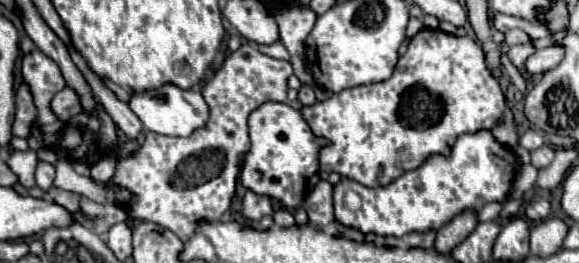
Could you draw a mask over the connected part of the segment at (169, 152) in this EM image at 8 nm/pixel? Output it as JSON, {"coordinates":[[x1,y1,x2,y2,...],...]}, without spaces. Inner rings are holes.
{"coordinates":[[244,42,202,88,202,96,210,106,206,126,194,130,188,138,148,132,144,146,130,156,120,156,118,148,114,148,116,172,108,184,130,192,130,200,122,204,128,212,128,228,134,228,138,220,154,222,162,228,170,228,170,232,186,242,202,218,208,222,220,220,232,204,236,178,250,150,248,116,266,100,286,102,286,80,290,74,290,62,270,58,250,42]]}

